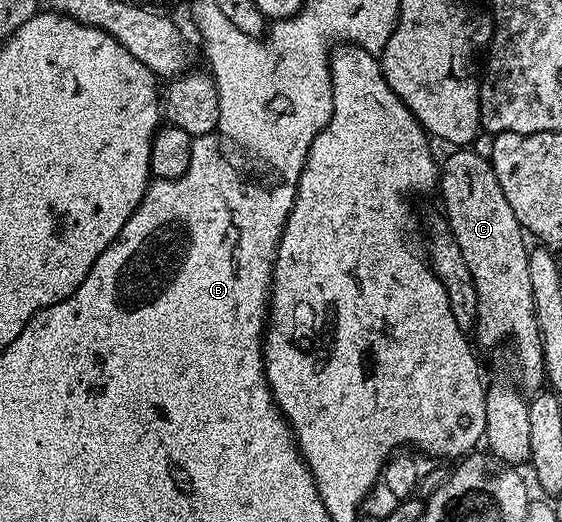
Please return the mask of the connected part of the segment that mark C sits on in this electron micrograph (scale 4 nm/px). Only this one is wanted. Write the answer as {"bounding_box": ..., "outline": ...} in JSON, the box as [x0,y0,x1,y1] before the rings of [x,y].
{"bounding_box":[440,147,546,395],"outline":[[[457,147],[445,162],[440,162],[443,217],[455,243],[459,243],[459,251],[463,251],[467,271],[471,271],[475,283],[475,295],[479,299],[476,344],[493,349],[504,341],[513,341],[520,388],[533,395],[546,384],[546,380],[543,339],[539,333],[531,274],[527,268],[530,246],[525,245],[526,234],[519,219],[515,219],[515,211],[511,211],[511,203],[507,203],[507,195],[503,195],[503,187],[499,187],[499,179],[495,179],[492,160],[473,151],[469,147]]]}

